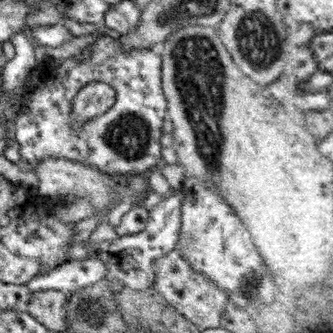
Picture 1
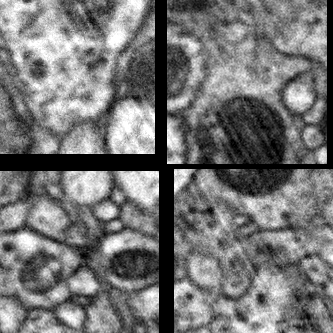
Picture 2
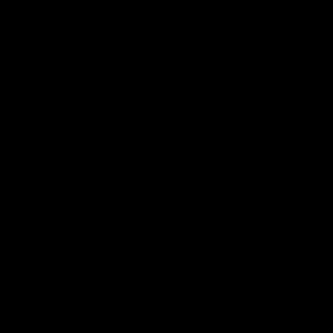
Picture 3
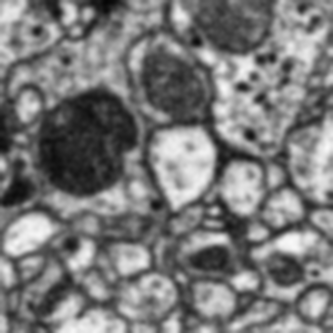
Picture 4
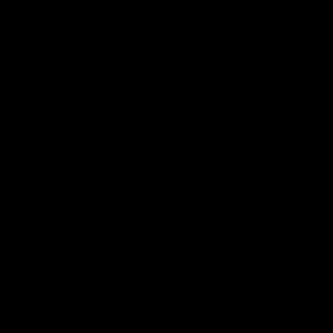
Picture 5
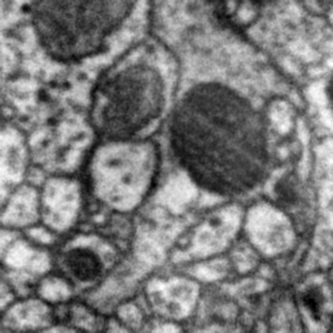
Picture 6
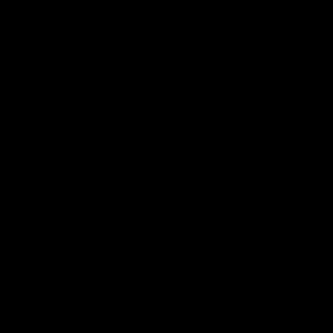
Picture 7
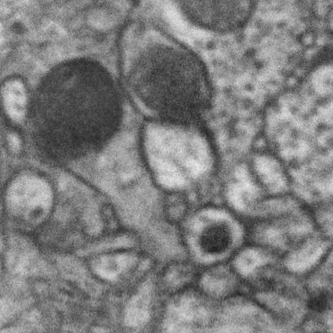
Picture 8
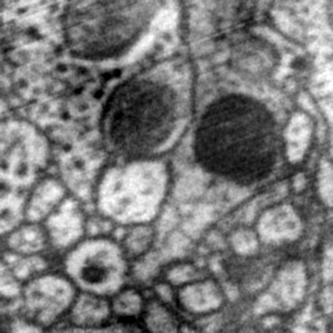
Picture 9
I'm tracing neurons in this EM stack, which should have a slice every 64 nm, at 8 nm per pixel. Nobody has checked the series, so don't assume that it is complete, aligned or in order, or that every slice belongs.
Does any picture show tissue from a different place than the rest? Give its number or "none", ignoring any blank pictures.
1

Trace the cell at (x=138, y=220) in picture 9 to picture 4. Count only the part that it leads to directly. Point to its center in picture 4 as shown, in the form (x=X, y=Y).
(x=184, y=160)

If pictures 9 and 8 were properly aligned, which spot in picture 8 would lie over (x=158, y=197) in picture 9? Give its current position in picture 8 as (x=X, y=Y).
(x=154, y=165)

